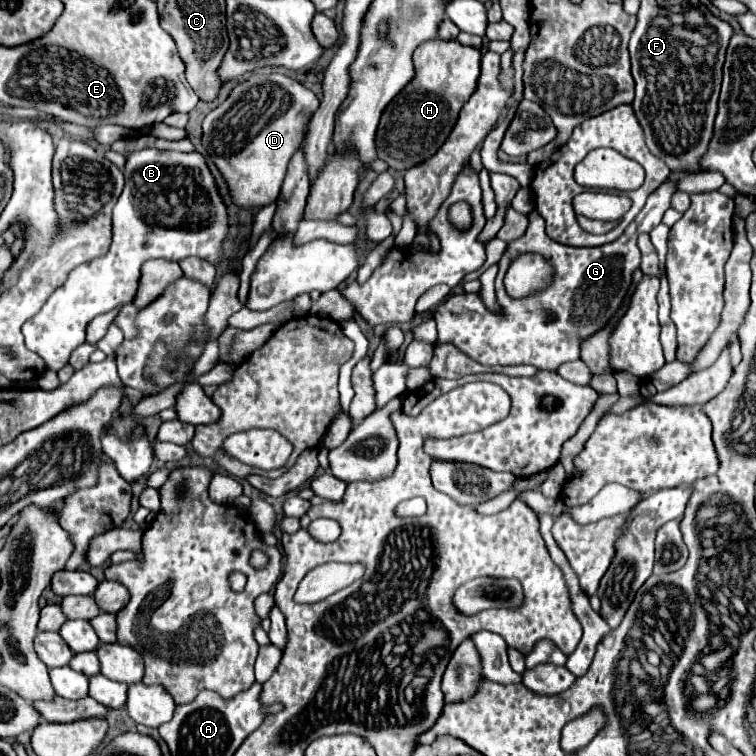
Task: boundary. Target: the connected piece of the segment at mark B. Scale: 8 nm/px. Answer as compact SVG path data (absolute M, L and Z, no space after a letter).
M142 149L134 151L126 157L124 165L124 191L114 207L114 239L110 245L110 251L104 257L96 257L94 261L86 261L70 271L64 285L60 285L44 303L40 313L36 313L32 319L28 319L22 325L24 343L30 351L38 353L46 369L58 371L62 369L72 351L84 343L86 337L86 325L96 316L104 314L118 305L132 303L138 279L140 279L140 267L148 259L164 257L172 261L180 261L188 255L198 255L202 259L208 259L210 263L218 263L224 259L222 241L228 233L228 215L226 205L220 199L214 179L206 167L206 159L192 151L192 153L178 153L178 151L160 151L160 149Z

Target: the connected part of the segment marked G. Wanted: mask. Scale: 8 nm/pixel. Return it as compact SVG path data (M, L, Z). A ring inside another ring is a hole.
M532 211L528 217L528 231L520 239L508 243L502 259L498 261L500 271L496 275L496 299L500 309L490 311L478 293L450 295L450 299L440 303L432 313L434 321L438 323L438 345L450 343L482 365L534 365L538 369L554 371L558 369L558 365L578 359L580 355L568 355L568 349L572 349L572 345L578 345L580 339L602 329L618 311L630 287L632 271L640 267L636 231L640 221L644 219L644 211L614 243L606 243L604 247L578 249L552 241L544 231L544 219L536 211ZM522 253L542 255L554 269L554 277L544 291L514 299L506 293L502 279L512 259Z

